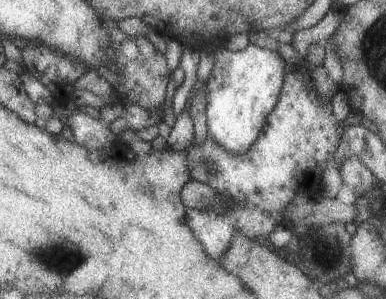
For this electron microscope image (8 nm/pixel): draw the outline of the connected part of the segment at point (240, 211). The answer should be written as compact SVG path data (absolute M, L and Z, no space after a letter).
M295 67L286 71L279 100L273 106L273 110L267 114L255 142L251 144L251 148L247 152L229 154L219 144L215 144L209 136L199 144L195 144L193 139L189 148L184 151L187 157L189 178L217 190L227 200L225 202L227 208L221 214L215 210L185 209L187 226L211 260L219 260L219 256L223 256L223 252L231 244L235 232L243 234L249 240L265 240L275 226L284 224L283 210L295 198L295 194L312 195L318 194L320 190L320 174L323 174L323 164L334 156L341 132L345 130L346 126L343 125L343 121L334 117L330 100L325 102L317 94L315 82L311 79L310 74L301 69L301 67Z

